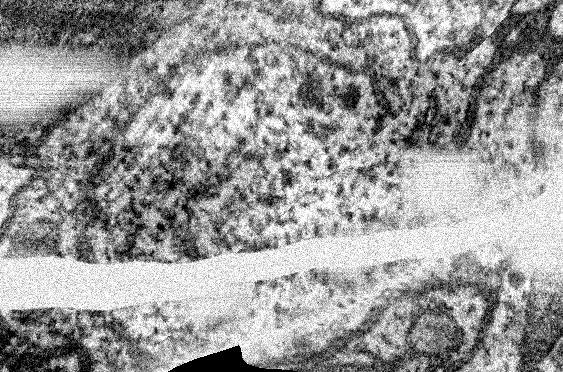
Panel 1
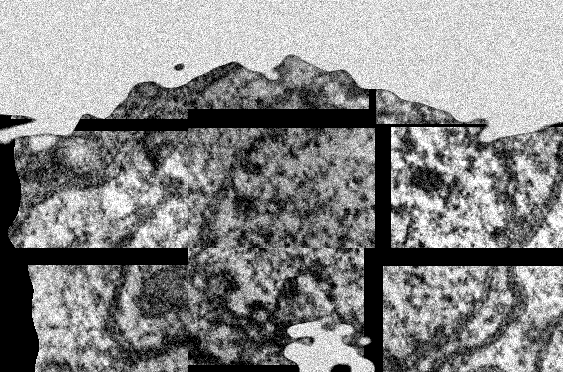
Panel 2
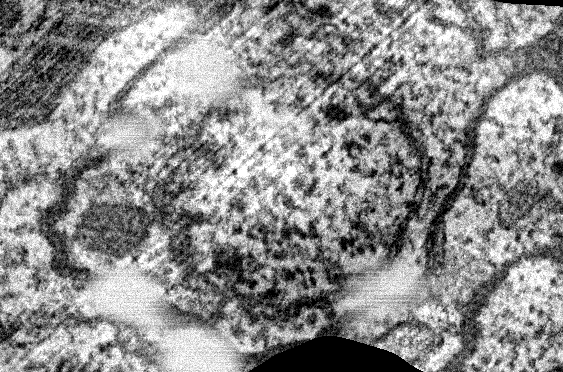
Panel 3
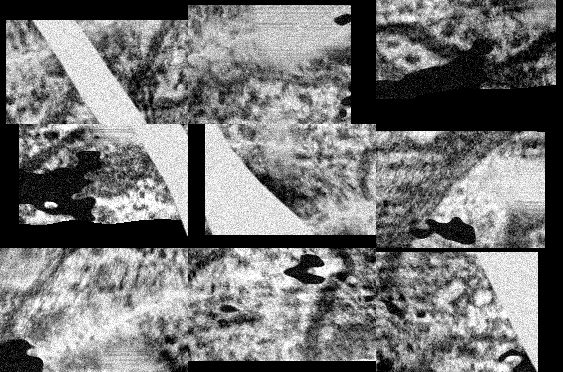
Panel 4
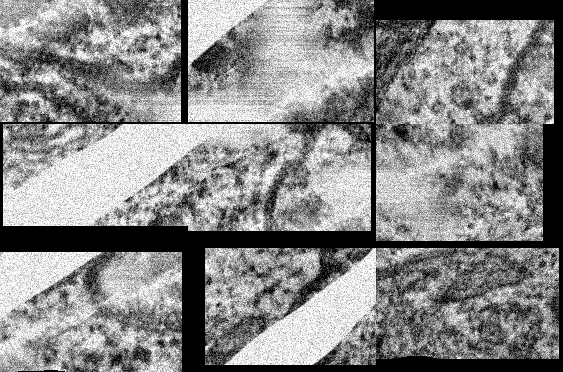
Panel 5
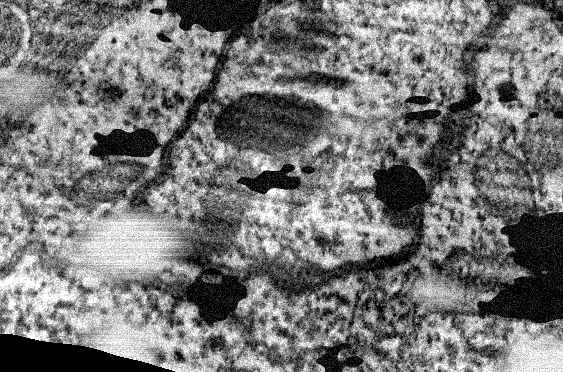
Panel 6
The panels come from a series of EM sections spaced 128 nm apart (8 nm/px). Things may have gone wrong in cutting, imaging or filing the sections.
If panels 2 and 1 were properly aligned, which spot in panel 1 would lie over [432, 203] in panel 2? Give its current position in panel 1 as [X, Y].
[315, 173]

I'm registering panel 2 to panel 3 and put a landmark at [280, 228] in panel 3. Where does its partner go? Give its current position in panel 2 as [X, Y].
[334, 254]

